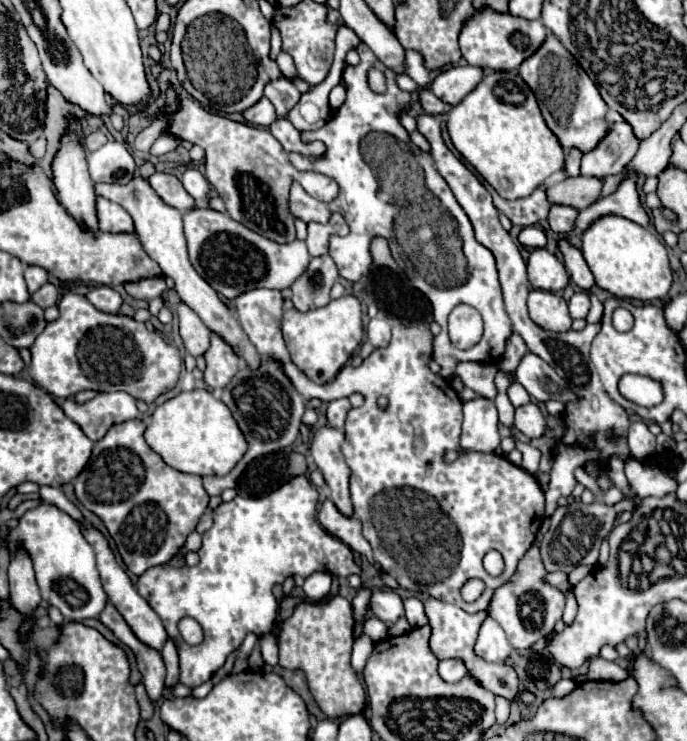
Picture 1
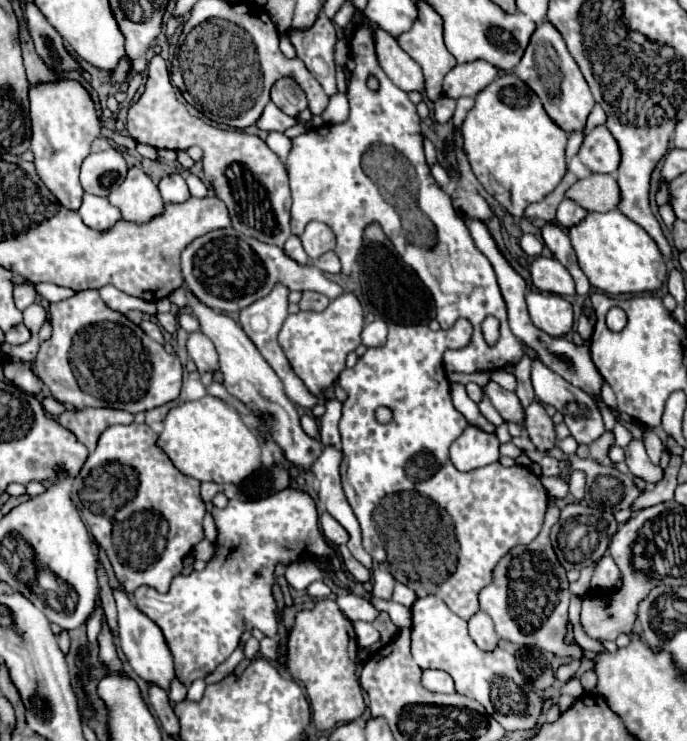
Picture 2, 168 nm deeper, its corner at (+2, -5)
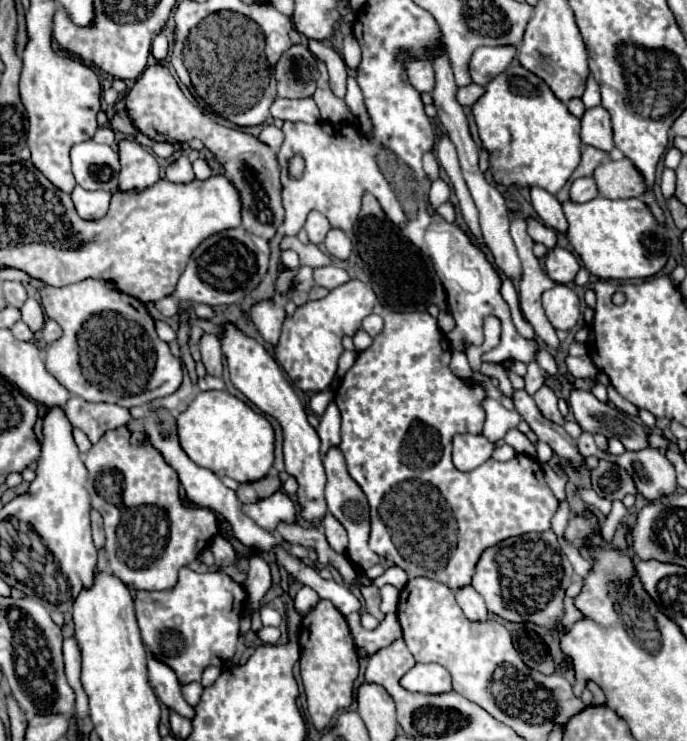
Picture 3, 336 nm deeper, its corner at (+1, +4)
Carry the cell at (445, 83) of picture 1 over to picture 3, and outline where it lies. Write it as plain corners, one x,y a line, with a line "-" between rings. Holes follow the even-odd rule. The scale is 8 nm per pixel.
515,45
479,47
479,49
475,49
475,53
471,57
471,63
469,63
473,83
487,85
495,75
503,73
509,67
515,53
517,53

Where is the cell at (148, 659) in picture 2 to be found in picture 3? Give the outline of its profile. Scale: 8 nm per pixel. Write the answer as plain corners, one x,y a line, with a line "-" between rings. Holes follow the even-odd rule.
147,655
147,657
149,657
149,663
147,663
149,681
151,681
153,691
159,697
159,701
165,703
169,707
169,711
179,713
181,717
193,719
195,709
191,705
187,705
187,701
183,699
175,673
171,673
171,669
167,669
167,665
163,665
161,661
155,661
151,655

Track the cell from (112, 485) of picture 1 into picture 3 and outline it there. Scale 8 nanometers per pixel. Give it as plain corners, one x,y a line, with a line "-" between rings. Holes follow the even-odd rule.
127,427
105,433
83,459
89,471
91,505
103,515
111,571
131,589
163,591
175,587
179,569
195,561
219,533
215,513
185,505
179,497
175,471
151,445
131,445

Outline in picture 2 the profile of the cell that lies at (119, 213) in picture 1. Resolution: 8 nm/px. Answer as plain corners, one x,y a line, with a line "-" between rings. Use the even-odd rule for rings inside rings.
84,194
84,202
78,212
84,224
94,230
110,230
118,220
122,220
120,210
114,208
108,202
108,198
94,196
94,194

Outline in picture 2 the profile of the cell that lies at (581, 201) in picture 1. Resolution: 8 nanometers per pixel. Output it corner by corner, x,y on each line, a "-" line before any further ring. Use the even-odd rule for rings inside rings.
592,174
572,184
566,198
574,200
586,212
610,212
618,206
620,194
616,178
610,174

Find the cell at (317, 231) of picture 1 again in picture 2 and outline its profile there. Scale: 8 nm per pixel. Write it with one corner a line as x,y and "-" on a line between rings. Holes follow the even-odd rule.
310,222
300,238
302,238
302,244
304,244
306,254
308,254
312,260
316,260
316,258
322,256
324,252
332,250
334,244
336,244
334,232
332,232
326,224
322,224
322,222

